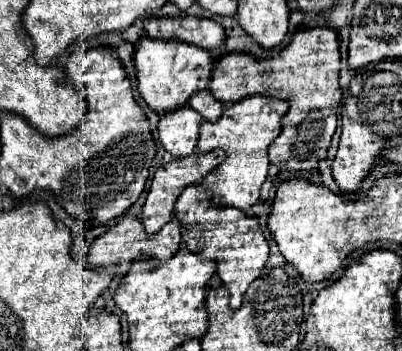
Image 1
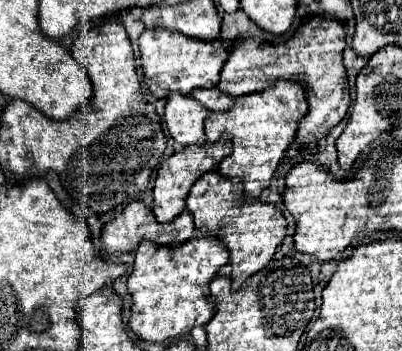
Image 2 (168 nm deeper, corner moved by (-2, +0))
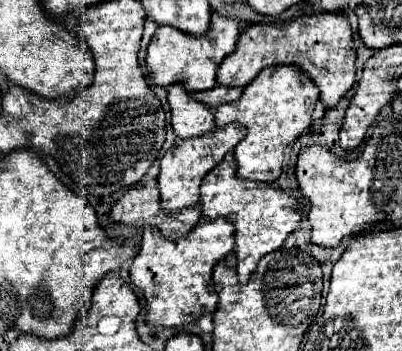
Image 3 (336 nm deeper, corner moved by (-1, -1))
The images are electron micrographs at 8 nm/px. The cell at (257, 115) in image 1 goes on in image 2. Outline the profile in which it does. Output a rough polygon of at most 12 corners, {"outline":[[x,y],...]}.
{"outline":[[275,82],[209,114],[231,134],[217,174],[259,200],[307,112],[303,88]]}

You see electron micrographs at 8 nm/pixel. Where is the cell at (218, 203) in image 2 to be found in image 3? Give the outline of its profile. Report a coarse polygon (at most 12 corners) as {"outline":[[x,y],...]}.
{"outline":[[224,159],[202,181],[202,217],[236,233],[238,279],[298,229],[302,201],[236,177]]}

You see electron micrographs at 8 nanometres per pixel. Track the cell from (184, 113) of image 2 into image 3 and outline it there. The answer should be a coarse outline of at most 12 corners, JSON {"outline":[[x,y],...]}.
{"outline":[[170,85],[172,129],[198,137],[214,127],[214,109]]}

